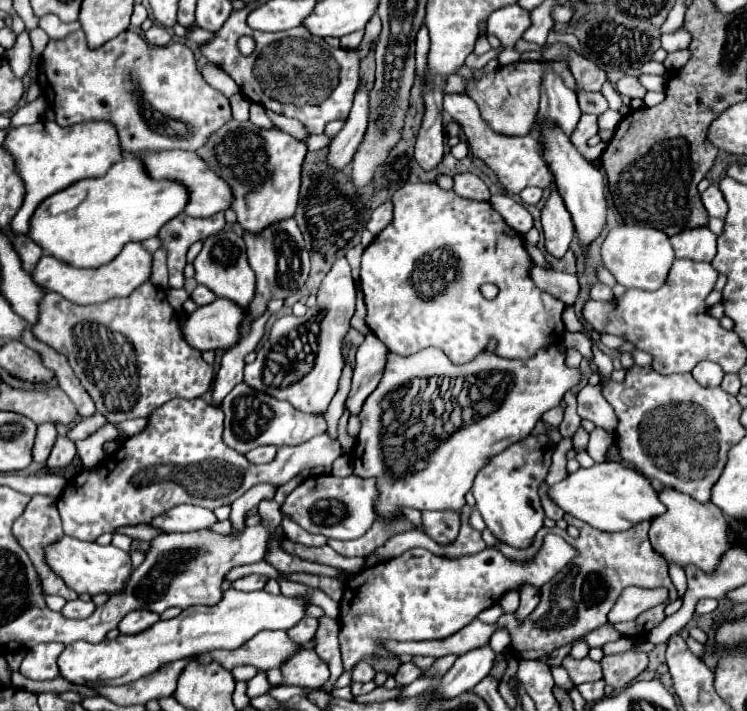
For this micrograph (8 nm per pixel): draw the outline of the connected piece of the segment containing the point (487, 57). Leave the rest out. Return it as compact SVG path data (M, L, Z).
M502 46L496 49L491 49L487 53L477 56L474 52L468 55L465 60L465 65L471 69L481 69L484 67L491 59L497 58L499 53L502 51Z

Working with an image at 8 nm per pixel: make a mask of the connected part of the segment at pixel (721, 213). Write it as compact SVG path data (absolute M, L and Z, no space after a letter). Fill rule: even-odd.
M709 185L707 191L701 193L701 201L709 213L709 217L719 217L719 219L725 219L727 215L727 203L719 191L717 185Z

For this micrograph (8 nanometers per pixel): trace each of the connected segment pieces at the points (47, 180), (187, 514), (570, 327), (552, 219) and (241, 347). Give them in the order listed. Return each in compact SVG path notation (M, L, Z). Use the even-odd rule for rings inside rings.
M41 119L33 125L19 125L9 129L5 139L5 149L15 157L19 175L23 177L27 189L25 201L11 223L11 229L15 233L29 231L31 215L43 199L69 187L79 179L105 175L109 167L123 157L117 129L113 127L113 123L105 119L85 121L71 127L59 127L55 121L47 121L47 119Z
M181 505L165 511L163 515L157 515L157 519L153 519L149 525L163 533L173 533L173 531L199 531L211 527L213 523L217 523L213 511L193 505Z
M565 307L565 311L563 311L563 323L565 323L567 331L579 331L579 333L583 333L583 325L577 319L573 307Z
M553 191L551 197L547 199L543 213L541 213L541 223L543 223L547 253L561 259L569 249L575 229L573 229L571 215L565 209L565 203L557 191Z
M265 311L251 327L249 335L245 335L239 345L235 345L233 349L227 349L223 359L221 359L221 369L217 371L215 383L213 383L213 401L221 403L225 399L225 395L243 381L243 367L245 367L245 355L255 351L257 343L263 337L263 327L269 319L269 311Z

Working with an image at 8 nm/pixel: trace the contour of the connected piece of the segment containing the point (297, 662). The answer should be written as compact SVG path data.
M301 651L301 655L293 655L283 663L281 673L285 677L285 685L299 685L307 689L317 689L329 679L329 669L315 651Z

